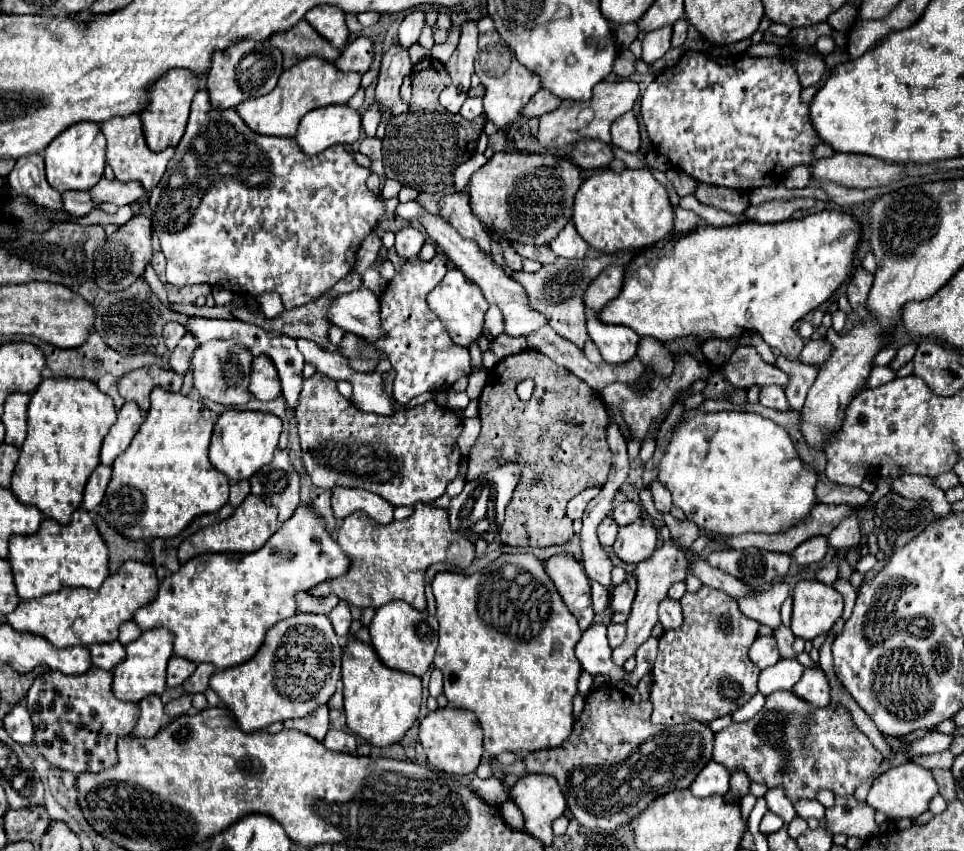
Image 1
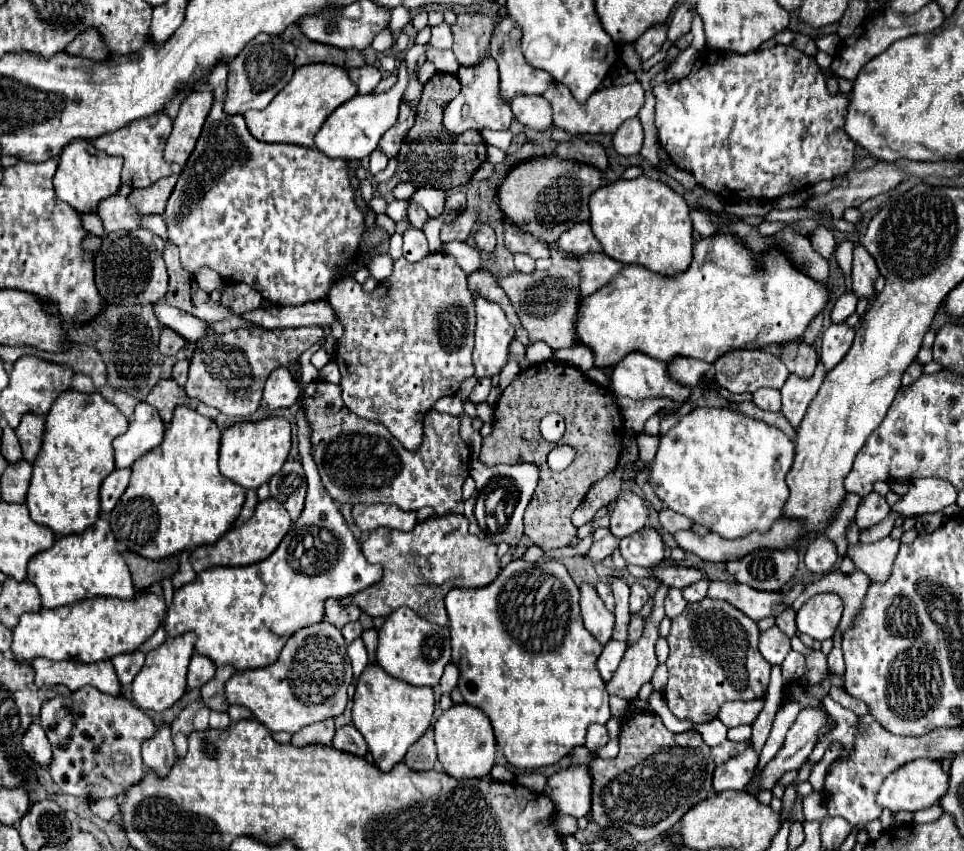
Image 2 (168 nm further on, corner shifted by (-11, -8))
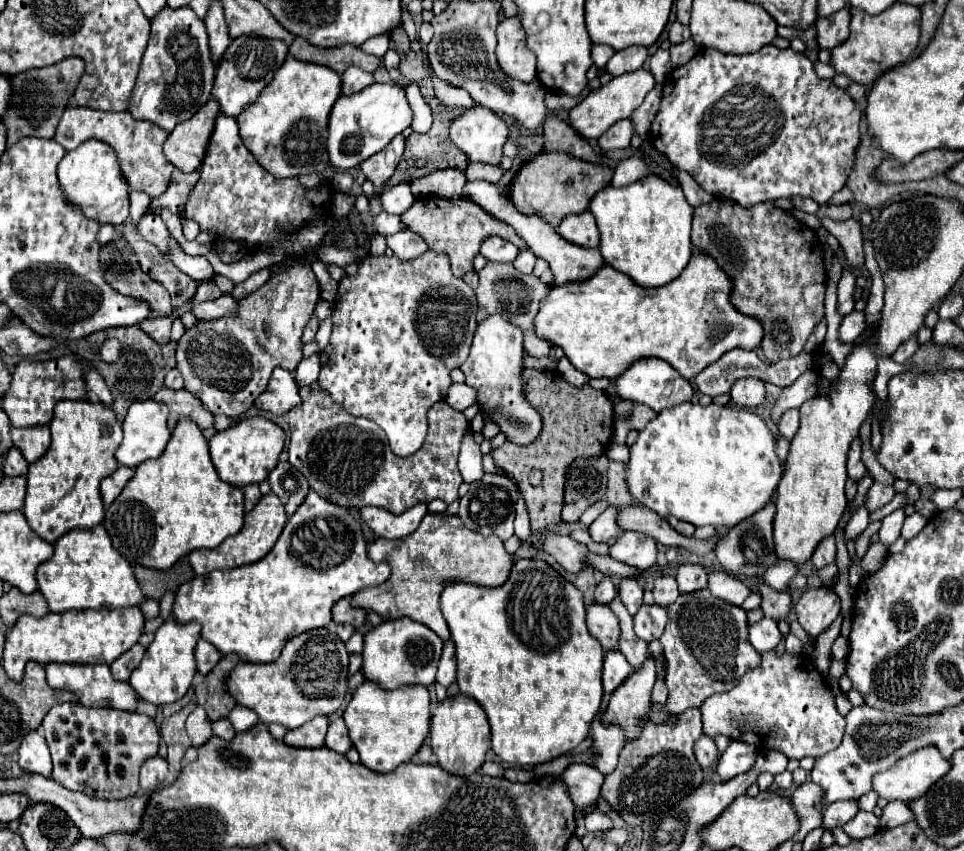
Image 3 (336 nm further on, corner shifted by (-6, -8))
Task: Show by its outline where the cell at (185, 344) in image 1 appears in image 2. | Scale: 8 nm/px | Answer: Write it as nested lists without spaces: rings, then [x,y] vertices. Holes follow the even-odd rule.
[[[183,358],[183,360],[179,360],[179,362],[173,366],[173,376],[171,376],[171,378],[173,378],[179,386],[185,386],[187,370],[189,370],[189,358]]]

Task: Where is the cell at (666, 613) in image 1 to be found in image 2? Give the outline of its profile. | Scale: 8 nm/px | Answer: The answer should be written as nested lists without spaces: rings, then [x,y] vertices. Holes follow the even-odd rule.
[[[671,588],[667,598],[665,598],[665,612],[667,612],[667,618],[677,618],[679,614],[683,614],[683,610],[687,608],[687,602],[683,600],[681,596],[681,590],[679,588]]]

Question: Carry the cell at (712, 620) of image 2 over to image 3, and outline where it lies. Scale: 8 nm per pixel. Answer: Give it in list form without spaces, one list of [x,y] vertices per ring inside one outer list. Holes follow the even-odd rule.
[[[704,588],[680,594],[666,610],[668,624],[660,642],[666,658],[666,686],[670,690],[666,708],[672,714],[680,714],[686,708],[700,708],[708,696],[732,690],[748,670],[758,666],[760,654],[748,640],[748,620],[740,606],[722,602]]]

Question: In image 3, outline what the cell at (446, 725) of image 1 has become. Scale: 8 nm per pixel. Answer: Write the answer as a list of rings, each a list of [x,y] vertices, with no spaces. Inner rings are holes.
[[[464,694],[448,696],[434,712],[430,724],[430,748],[438,760],[438,764],[450,774],[468,776],[474,774],[486,760],[486,752],[490,750],[490,724],[486,712],[478,702]]]

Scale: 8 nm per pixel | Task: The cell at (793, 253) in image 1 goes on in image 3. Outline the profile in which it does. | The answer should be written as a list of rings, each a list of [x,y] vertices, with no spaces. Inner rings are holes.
[[[696,252],[690,258],[686,270],[682,270],[674,282],[660,288],[642,288],[634,284],[626,274],[604,264],[588,280],[566,282],[566,286],[552,286],[546,298],[542,298],[542,306],[534,318],[534,330],[538,338],[550,340],[552,346],[560,346],[570,364],[590,378],[614,380],[618,374],[622,374],[622,370],[626,370],[626,366],[630,366],[630,362],[636,362],[636,358],[660,358],[690,380],[734,348],[752,350],[760,346],[760,322],[740,314],[730,304],[730,290],[730,278],[722,274],[716,262],[702,252]]]

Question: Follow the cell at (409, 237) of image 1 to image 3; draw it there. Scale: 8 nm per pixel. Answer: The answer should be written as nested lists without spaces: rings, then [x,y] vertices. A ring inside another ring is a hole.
[[[404,228],[392,236],[386,238],[388,240],[388,248],[402,260],[412,260],[412,258],[418,258],[420,254],[424,254],[428,250],[426,242],[422,236],[414,234],[412,230]]]

